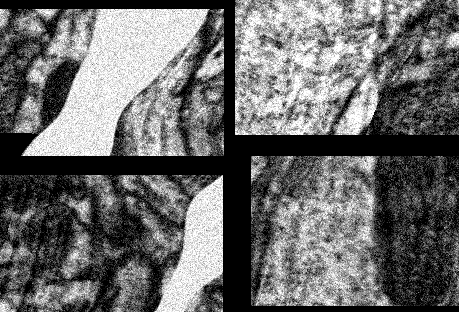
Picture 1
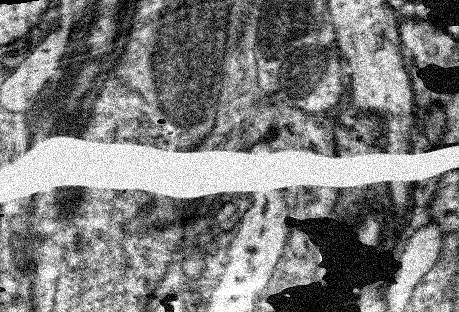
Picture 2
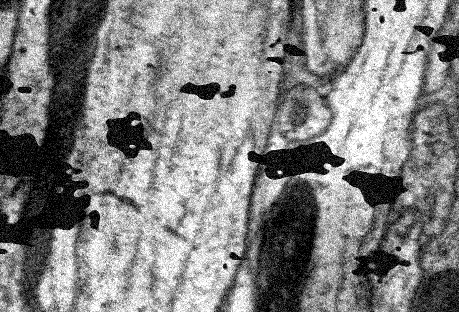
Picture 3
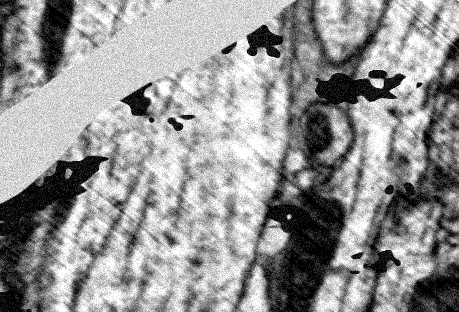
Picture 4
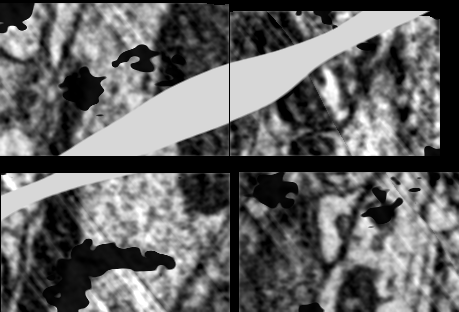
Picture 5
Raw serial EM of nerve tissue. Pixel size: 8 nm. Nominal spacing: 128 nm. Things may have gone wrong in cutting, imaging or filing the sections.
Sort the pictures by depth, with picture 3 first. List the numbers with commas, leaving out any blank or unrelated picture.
3, 4, 2, 1, 5

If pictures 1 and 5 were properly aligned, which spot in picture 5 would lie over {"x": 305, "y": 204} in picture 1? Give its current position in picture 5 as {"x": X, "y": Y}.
{"x": 92, "y": 52}

